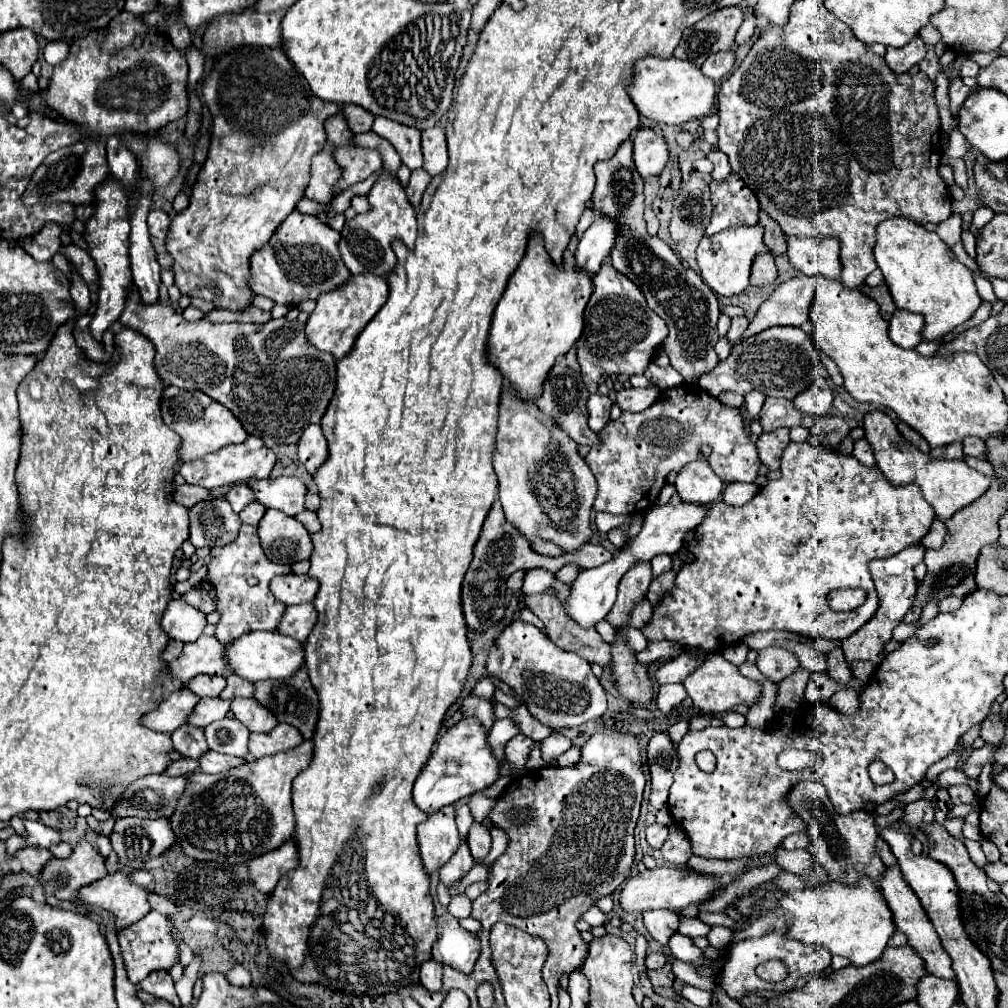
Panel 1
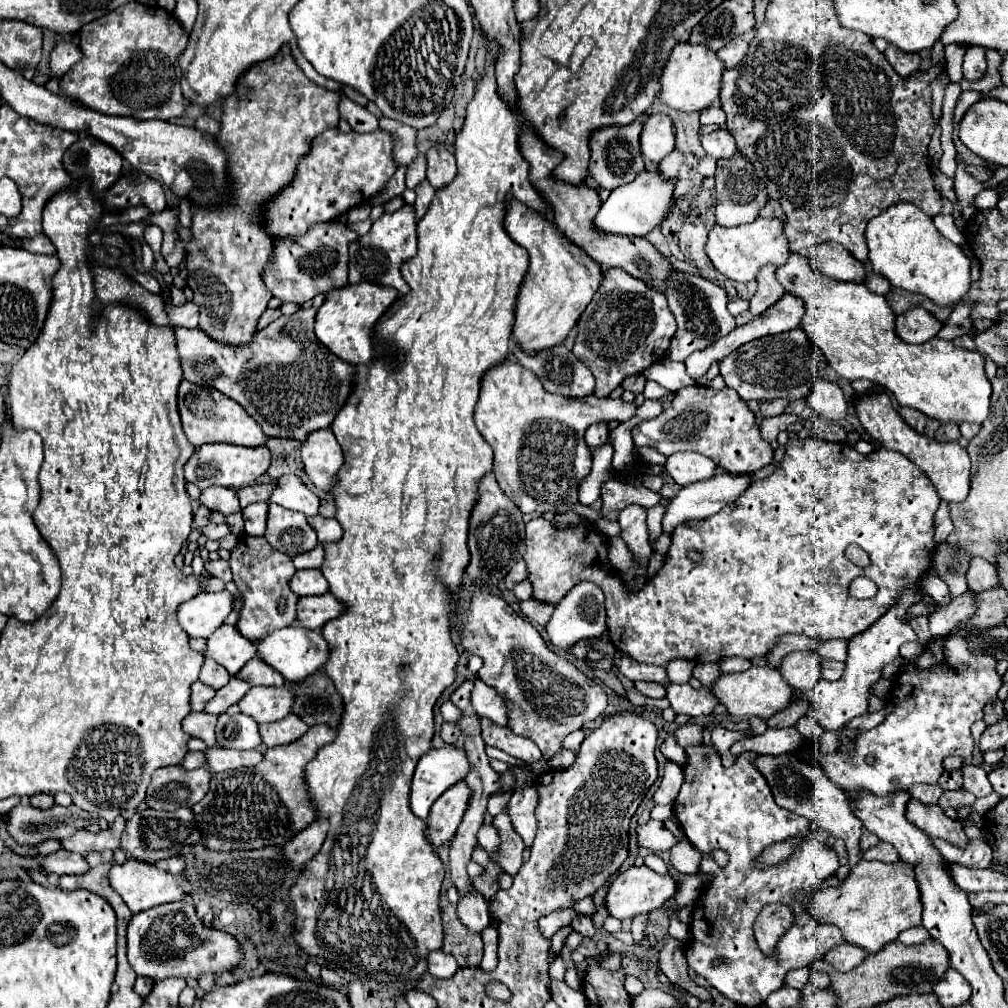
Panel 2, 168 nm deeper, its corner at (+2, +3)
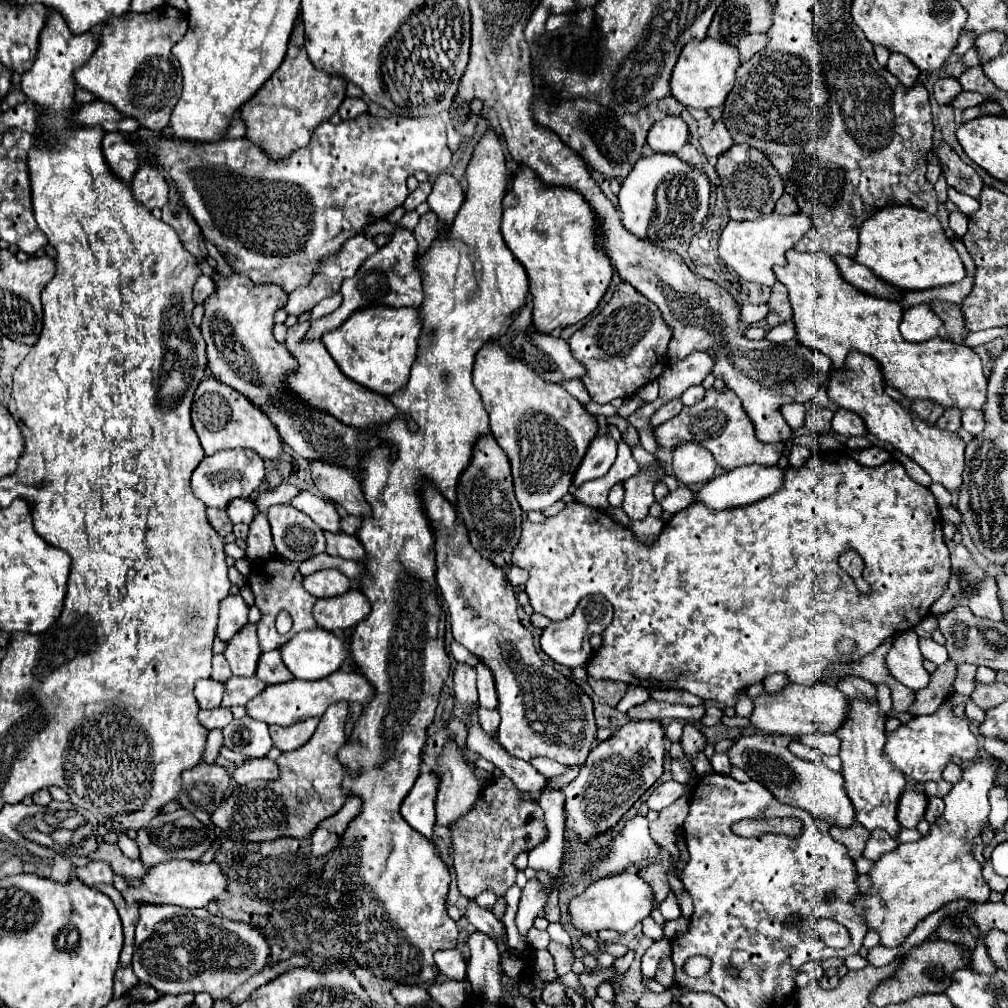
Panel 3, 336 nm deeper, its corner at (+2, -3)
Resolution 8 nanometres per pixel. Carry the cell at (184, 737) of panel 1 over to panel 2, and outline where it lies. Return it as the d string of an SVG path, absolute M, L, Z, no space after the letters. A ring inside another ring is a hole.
M192 712L190 716L184 718L182 728L186 734L202 738L208 746L216 744L216 736L214 736L214 726L218 722L216 714L206 714L206 712Z

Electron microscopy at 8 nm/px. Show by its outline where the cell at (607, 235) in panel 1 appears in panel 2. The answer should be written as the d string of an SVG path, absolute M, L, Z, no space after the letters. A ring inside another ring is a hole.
M642 170L634 182L622 184L612 190L610 198L602 204L600 212L594 218L594 224L602 232L622 234L622 236L646 236L650 230L660 226L674 208L674 182L664 178L658 170Z

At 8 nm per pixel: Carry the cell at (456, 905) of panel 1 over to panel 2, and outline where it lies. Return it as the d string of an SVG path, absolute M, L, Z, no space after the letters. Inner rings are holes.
M476 890L460 896L460 902L458 902L458 918L474 934L482 934L482 930L492 924L490 914L488 914L486 900Z

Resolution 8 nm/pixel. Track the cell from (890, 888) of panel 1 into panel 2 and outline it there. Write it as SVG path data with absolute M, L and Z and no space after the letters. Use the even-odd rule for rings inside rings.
M880 842L878 846L872 846L870 850L862 852L862 858L866 858L866 860L882 860L882 862L894 862L894 860L898 860L898 852L888 842Z

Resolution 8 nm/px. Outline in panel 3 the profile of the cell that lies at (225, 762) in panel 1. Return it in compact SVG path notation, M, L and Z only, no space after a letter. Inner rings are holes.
M268 758L244 760L232 770L232 780L238 784L246 784L252 780L274 780L276 776L278 776L278 766Z

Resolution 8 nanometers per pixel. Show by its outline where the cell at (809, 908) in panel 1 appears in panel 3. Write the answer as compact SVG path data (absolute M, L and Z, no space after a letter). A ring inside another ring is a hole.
M978 756L964 770L962 780L954 784L950 794L944 798L946 826L934 824L930 834L922 840L900 844L894 852L878 858L872 864L868 872L870 888L854 898L854 906L862 908L866 928L878 932L882 946L900 946L920 920L942 908L946 902L960 898L988 902L992 890L982 876L980 864L972 856L972 844L988 820L988 790L994 784L994 776L994 758Z

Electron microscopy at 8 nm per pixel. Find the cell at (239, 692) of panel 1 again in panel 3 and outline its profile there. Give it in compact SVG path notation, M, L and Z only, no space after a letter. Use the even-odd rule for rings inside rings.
M278 650L262 652L262 656L258 660L256 676L264 684L282 684L282 682L292 680L292 676L288 674L288 668L282 664L282 658L280 658L280 652Z

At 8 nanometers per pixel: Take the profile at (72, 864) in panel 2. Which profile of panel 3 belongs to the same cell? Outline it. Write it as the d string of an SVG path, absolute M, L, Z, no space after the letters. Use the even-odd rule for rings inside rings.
M90 862L82 868L74 868L72 870L72 878L78 878L80 882L84 882L86 886L96 886L102 882L112 882L112 868L106 862Z

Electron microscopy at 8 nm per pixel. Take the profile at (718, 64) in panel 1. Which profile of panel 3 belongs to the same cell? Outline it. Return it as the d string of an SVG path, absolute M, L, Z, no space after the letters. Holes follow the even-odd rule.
M750 34L750 36L744 36L740 42L738 42L738 56L740 56L740 62L748 62L758 50L762 50L766 46L766 34Z

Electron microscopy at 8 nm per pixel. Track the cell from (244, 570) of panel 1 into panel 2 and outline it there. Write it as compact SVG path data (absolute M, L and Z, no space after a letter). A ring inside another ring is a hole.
M242 536L238 540L238 546L232 550L230 566L232 566L232 574L234 574L234 584L244 594L242 616L236 624L242 636L250 638L252 642L260 642L266 634L270 634L278 628L286 628L292 622L296 622L296 602L300 596L290 590L290 578L296 572L290 556L282 554L280 550L274 550L264 538ZM282 596L288 598L288 606L286 606L284 614L280 614L278 606L276 606Z

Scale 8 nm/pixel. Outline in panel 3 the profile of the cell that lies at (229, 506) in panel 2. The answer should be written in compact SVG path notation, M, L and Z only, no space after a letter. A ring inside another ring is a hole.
M234 498L234 500L228 502L228 506L226 506L226 514L230 516L230 520L232 520L234 524L238 524L238 522L250 524L250 520L252 520L254 514L256 514L256 508L254 508L254 502L248 500L248 498Z

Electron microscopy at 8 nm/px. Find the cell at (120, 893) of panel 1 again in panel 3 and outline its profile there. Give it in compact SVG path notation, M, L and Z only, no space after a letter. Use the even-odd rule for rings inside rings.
M170 860L166 864L158 864L148 868L148 872L140 878L140 886L128 884L122 892L128 904L174 904L182 908L204 908L210 900L220 896L226 888L226 876L222 874L216 862L198 864L188 860Z

